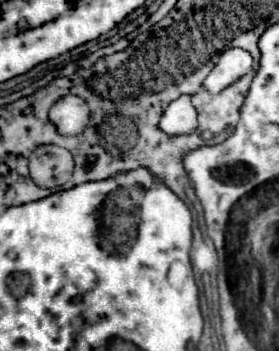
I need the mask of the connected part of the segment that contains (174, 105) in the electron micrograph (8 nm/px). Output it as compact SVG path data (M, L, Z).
M180 96L178 100L170 102L160 120L160 128L172 136L190 134L196 130L196 126L198 126L196 108L192 106L190 96Z

